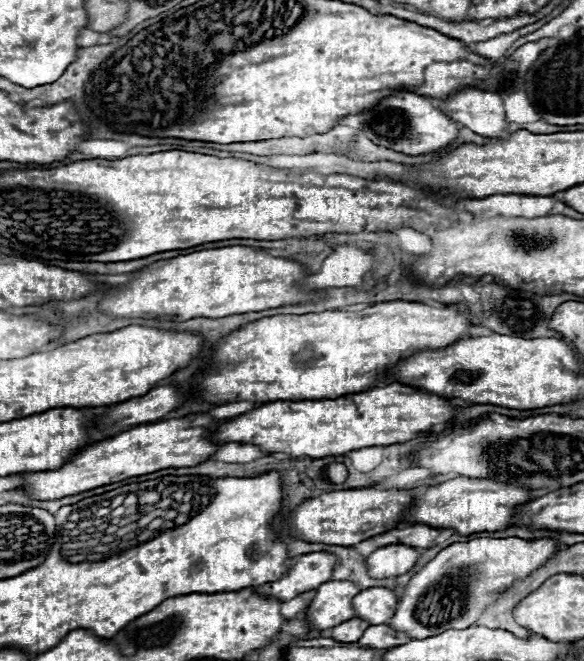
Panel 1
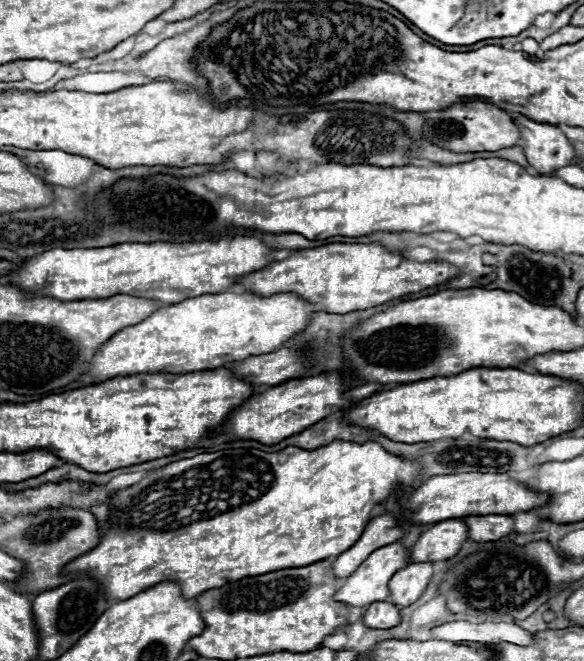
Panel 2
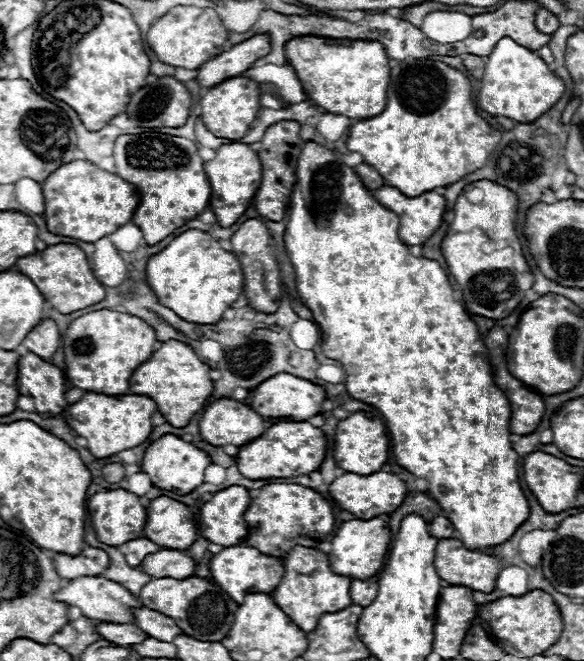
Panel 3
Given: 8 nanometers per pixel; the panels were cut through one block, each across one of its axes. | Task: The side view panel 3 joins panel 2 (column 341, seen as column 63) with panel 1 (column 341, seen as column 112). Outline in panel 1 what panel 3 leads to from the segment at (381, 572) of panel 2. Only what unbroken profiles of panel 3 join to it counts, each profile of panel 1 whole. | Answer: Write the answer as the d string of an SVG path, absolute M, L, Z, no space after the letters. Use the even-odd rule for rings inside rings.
M324 582L306 608L306 620L310 628L328 630L354 618L354 608L350 608L350 600L358 592L360 588L354 582Z

